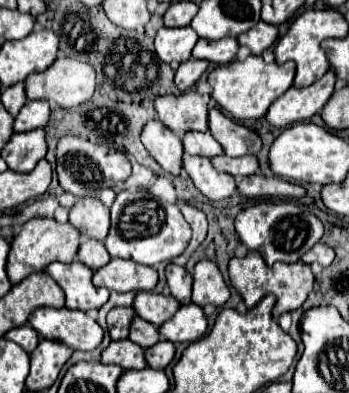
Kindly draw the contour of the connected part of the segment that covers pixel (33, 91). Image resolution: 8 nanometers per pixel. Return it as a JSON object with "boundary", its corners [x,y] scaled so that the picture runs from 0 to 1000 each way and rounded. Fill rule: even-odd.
{"boundary":[[[163,148],[140,178],[83,188],[72,229],[83,254],[140,254],[175,275],[215,275],[266,244],[272,178],[209,148]]]}

